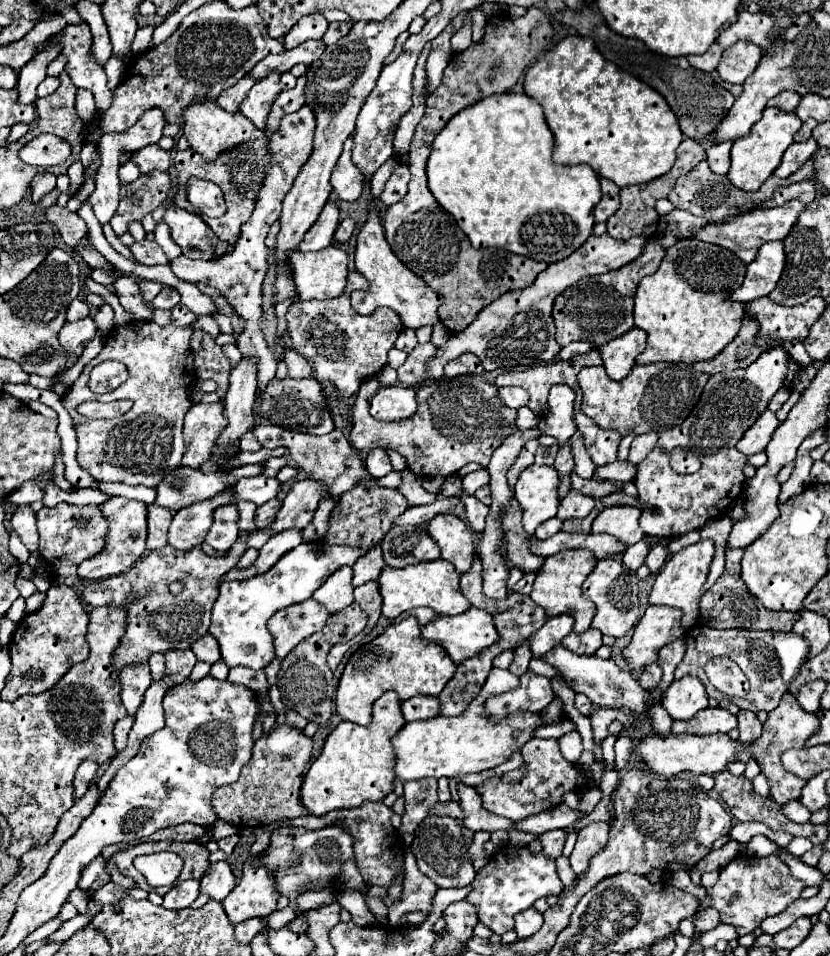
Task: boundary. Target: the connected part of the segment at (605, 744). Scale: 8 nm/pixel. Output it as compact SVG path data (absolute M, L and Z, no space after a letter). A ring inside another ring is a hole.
M609 735L606 737L602 742L602 751L603 751L603 758L605 760L606 769L614 769L614 744L617 740L617 737Z

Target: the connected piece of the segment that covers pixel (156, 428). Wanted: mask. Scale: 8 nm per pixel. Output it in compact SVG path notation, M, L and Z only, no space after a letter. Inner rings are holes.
M153 321L127 323L111 329L105 337L101 353L85 365L79 379L61 397L61 403L73 417L73 427L77 431L77 461L95 481L119 481L127 485L155 487L169 469L179 467L187 449L183 439L183 415L193 405L185 393L195 379L193 355L189 347L191 331L191 327L159 327ZM103 359L125 363L129 369L129 379L113 393L97 395L89 389L87 381L89 371ZM89 399L131 399L133 407L113 421L85 419L77 413L77 405Z

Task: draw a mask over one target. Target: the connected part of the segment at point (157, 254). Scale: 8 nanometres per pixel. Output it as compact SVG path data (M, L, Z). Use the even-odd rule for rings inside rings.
M141 241L141 243L133 243L129 247L135 255L135 259L143 265L163 265L167 263L167 257L163 253L163 249L155 243L155 241Z

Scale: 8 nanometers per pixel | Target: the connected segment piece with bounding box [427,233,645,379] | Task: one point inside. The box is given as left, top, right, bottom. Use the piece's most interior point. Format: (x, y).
(517, 331)

